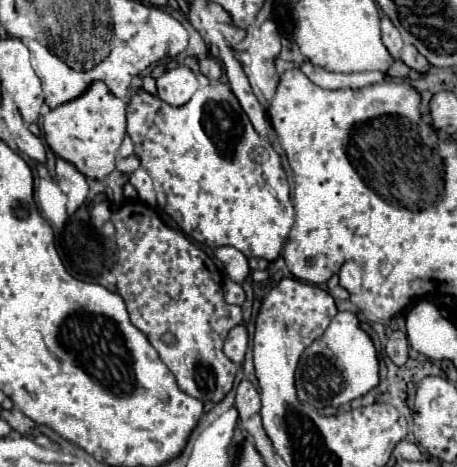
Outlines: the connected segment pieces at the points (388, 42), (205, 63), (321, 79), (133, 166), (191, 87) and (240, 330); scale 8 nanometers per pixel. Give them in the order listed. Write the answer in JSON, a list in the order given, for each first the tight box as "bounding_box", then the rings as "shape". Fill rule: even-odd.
[{"bounding_box":[382,17,404,61],"shape":[[[386,17],[382,19],[382,41],[384,41],[384,47],[388,49],[388,53],[398,61],[402,47],[404,47],[404,41],[400,37],[400,31]]]},{"bounding_box":[198,57,222,79],"shape":[[[204,57],[204,59],[198,59],[198,67],[200,67],[200,73],[202,75],[206,75],[206,77],[210,77],[210,79],[220,79],[220,75],[222,75],[222,69],[220,69],[220,65],[212,59],[212,57]]]},{"bounding_box":[300,61,384,89],"shape":[[[304,61],[300,65],[300,71],[318,87],[324,89],[358,89],[358,87],[366,87],[370,83],[378,83],[384,79],[384,73],[378,71],[368,71],[368,73],[336,73],[336,71],[328,71],[322,69],[310,61]]]},{"bounding_box":[116,155,142,175],"shape":[[[130,155],[130,157],[126,157],[126,159],[118,159],[118,161],[116,161],[116,171],[130,175],[130,173],[134,173],[140,165],[142,165],[140,157],[138,157],[138,155]]]},{"bounding_box":[158,67,198,107],"shape":[[[188,67],[170,69],[158,77],[158,99],[172,107],[180,107],[192,99],[198,89],[198,79]]]},{"bounding_box":[224,325,248,365],"shape":[[[242,325],[234,327],[226,341],[224,341],[224,355],[234,361],[236,365],[242,365],[244,363],[244,355],[246,355],[246,347],[248,347],[248,335],[246,335],[246,329]]]}]

